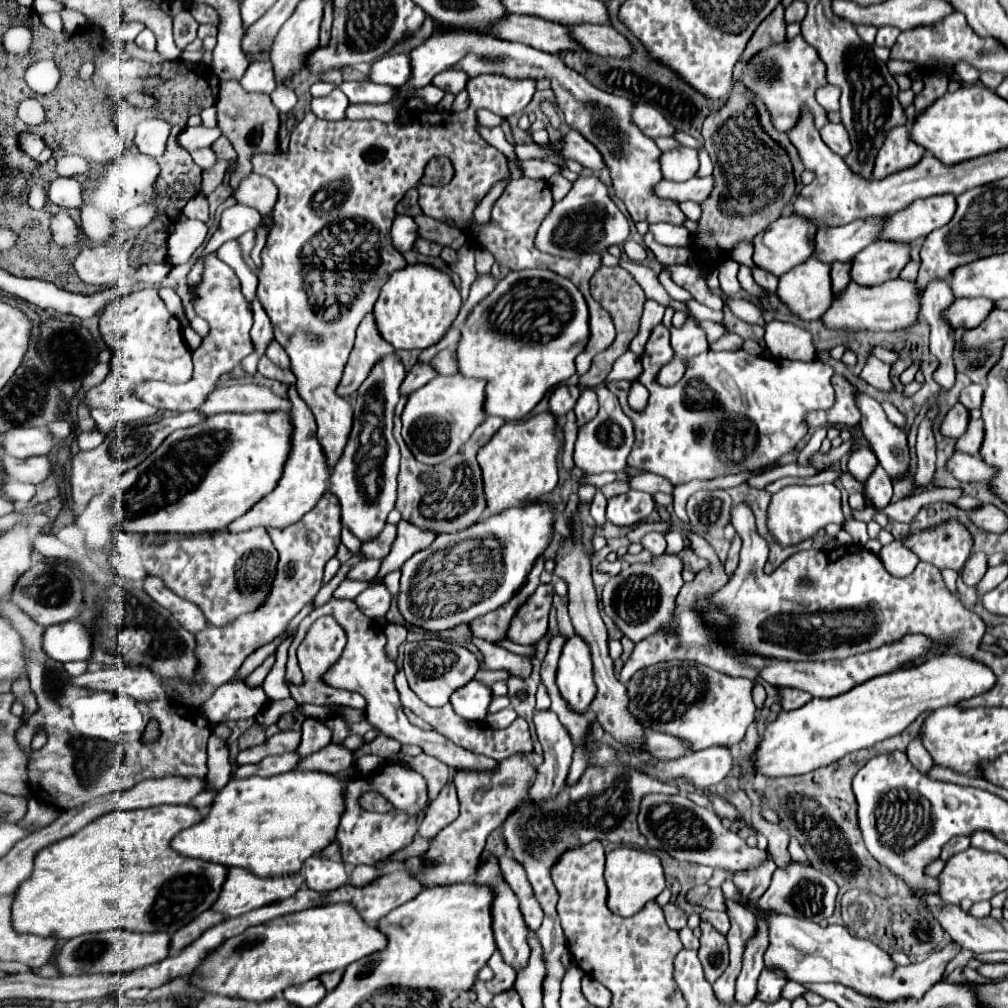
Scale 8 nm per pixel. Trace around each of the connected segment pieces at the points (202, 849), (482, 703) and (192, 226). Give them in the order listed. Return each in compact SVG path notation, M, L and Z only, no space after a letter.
M293 770L289 774L279 774L273 778L249 776L249 778L233 778L229 784L217 794L209 812L205 812L203 820L183 832L179 832L171 846L189 858L201 858L207 862L217 862L223 866L239 866L249 868L257 876L281 876L293 874L301 870L303 860L321 852L335 840L335 832L339 820L345 812L345 788L347 780L325 774L325 772L299 772Z
M471 680L451 696L451 704L455 712L465 720L485 720L487 708L491 704L491 688L481 680Z
M187 220L177 224L177 230L167 240L167 262L169 264L185 264L191 254L205 242L207 224L201 220Z

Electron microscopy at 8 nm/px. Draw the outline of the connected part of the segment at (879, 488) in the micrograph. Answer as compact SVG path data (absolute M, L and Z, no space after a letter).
M877 466L875 468L875 472L868 478L864 488L871 502L873 502L873 506L883 509L889 504L891 494L893 494L893 488L891 488L891 478L883 470L883 466Z

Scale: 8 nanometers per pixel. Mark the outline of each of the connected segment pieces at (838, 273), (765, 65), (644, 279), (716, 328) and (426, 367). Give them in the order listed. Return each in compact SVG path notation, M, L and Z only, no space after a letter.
M833 262L831 264L831 282L833 282L833 296L843 292L851 282L851 262Z
M797 36L795 40L787 40L785 44L775 44L773 48L765 48L765 52L761 52L761 56L755 56L747 64L737 62L733 78L743 80L743 84L747 88L751 88L755 92L755 96L769 106L773 124L781 132L789 132L793 128L793 124L797 124L803 106L809 106L813 110L817 128L827 124L825 110L815 100L815 90L819 86L827 84L825 66L821 64L817 50L813 46L809 46L803 40L803 36Z
M625 256L619 260L619 266L621 266L621 268L625 268L631 276L635 276L635 280L637 280L637 282L639 282L639 286L645 290L645 294L647 294L647 298L649 298L649 300L655 300L655 302L663 304L665 308L683 310L683 312L687 314L687 318L693 318L693 314L689 312L689 308L687 308L683 302L673 300L673 298L665 292L665 288L663 288L663 286L661 286L661 282L659 282L657 272L653 272L651 268L643 266L643 264L637 264L637 262L633 262L633 260L625 258Z
M703 320L703 322L697 322L697 326L705 332L707 340L709 342L715 342L723 332L725 332L725 326L723 324L717 324L717 322L709 322L709 320Z
M419 362L419 364L415 364L413 368L411 368L411 372L405 376L405 380L403 380L403 384L401 384L401 394L411 394L411 392L415 392L417 388L421 388L421 386L425 386L429 380L433 380L433 378L437 378L439 374L437 374L437 370L429 364L429 362Z

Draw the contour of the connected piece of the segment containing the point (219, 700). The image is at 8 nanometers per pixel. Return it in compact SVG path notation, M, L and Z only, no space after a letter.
M229 680L201 706L201 714L209 724L253 718L265 706L267 696L263 688L247 688L243 680Z

